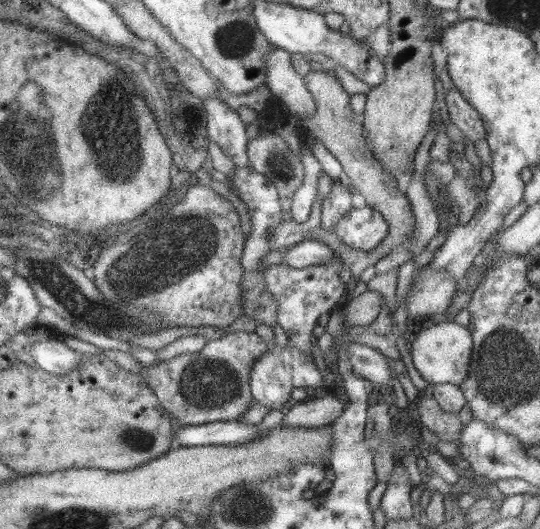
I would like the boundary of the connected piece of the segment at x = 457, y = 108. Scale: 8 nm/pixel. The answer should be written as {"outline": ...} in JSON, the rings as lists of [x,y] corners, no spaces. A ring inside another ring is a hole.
{"outline":[[[455,86],[447,90],[444,97],[449,113],[449,123],[453,123],[465,138],[474,143],[477,139],[486,136],[477,111],[470,103],[467,103],[467,100],[461,96],[461,92]]]}

